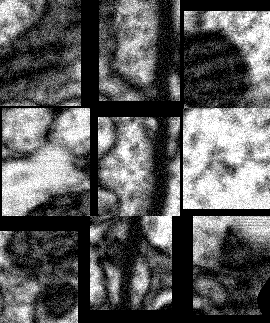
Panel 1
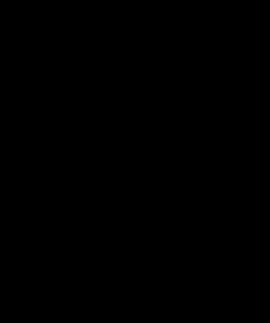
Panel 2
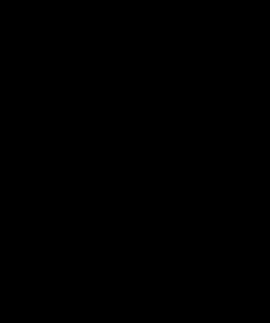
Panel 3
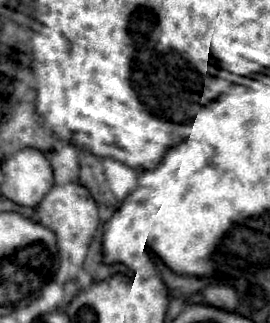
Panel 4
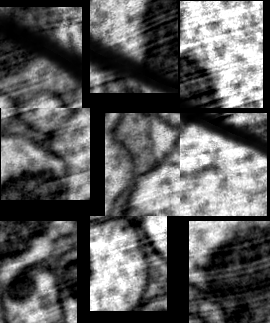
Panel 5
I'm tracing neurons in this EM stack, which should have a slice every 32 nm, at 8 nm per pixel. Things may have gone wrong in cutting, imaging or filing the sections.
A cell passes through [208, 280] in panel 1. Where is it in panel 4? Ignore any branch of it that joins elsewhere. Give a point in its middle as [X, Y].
[223, 296]

